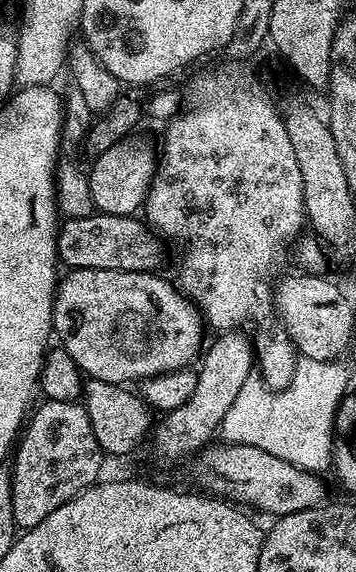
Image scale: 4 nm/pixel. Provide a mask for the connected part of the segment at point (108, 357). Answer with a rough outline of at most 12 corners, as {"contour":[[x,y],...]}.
{"contour":[[69,270],[52,329],[87,378],[189,366],[201,313],[152,271]]}

